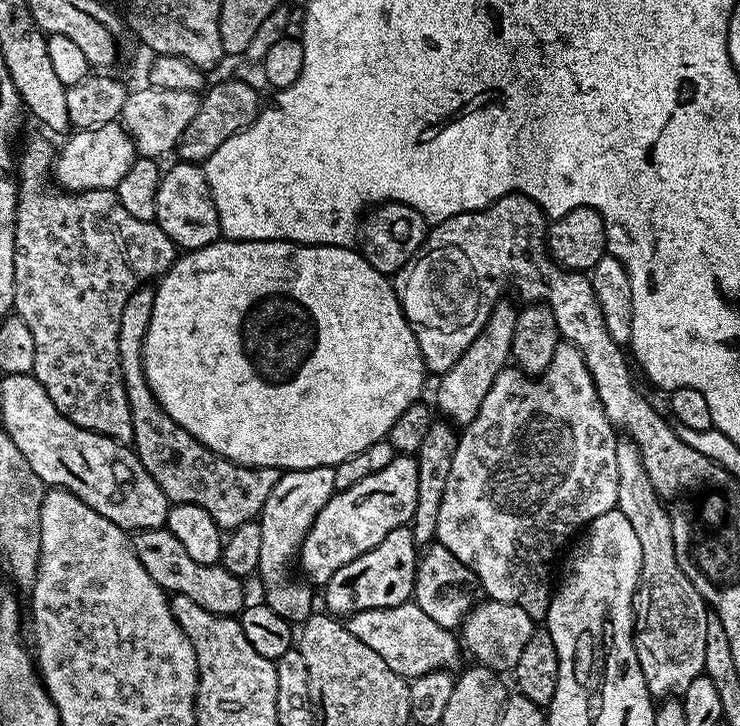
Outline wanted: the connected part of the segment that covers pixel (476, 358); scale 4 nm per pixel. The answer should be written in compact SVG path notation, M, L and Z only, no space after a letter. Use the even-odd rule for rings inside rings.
M497 302L493 306L490 318L482 326L478 338L474 338L474 342L466 346L462 358L458 358L458 362L454 362L454 366L450 366L450 370L439 377L435 407L438 412L440 407L439 415L453 425L467 426L476 417L482 406L482 398L486 398L490 386L494 384L494 378L502 369L509 367L518 308L517 305L504 303Z

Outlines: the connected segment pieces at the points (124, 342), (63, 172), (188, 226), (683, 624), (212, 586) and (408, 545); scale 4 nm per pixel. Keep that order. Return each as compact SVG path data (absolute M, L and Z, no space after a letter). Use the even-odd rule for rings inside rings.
M151 287L137 288L134 294L130 294L122 310L122 322L118 322L118 358L126 398L132 411L132 448L142 466L166 494L169 503L202 506L221 531L231 532L259 517L282 472L274 467L248 468L214 454L186 430L182 430L182 426L178 426L160 407L156 395L146 382L144 369L144 339L150 326L155 297L156 293Z
M113 122L101 128L81 128L67 137L64 145L59 145L54 156L54 180L66 192L86 190L115 190L118 182L126 178L126 170L138 158L136 143L124 129L123 123Z
M176 162L173 168L163 169L156 195L155 227L161 228L176 243L177 249L205 248L221 239L220 219L206 182L206 174L199 164Z
M627 438L617 439L616 453L616 507L626 514L642 546L640 580L636 583L636 596L632 600L632 641L648 691L653 697L667 698L683 694L686 686L690 686L690 682L703 673L706 662L706 618L710 615L710 609L702 594L694 590L694 582L690 582L690 578L682 574L682 566L678 566L678 558L674 554L674 530L670 530L668 512L650 482L650 474L646 474L646 466L642 466L636 443Z
M167 527L136 532L130 543L150 578L165 592L188 597L204 610L210 610L212 614L219 616L236 616L244 610L246 599L244 600L243 579L228 572L221 564L195 562L183 549L182 542L174 534L170 534Z
M411 527L390 530L378 546L366 550L354 562L346 562L323 585L324 604L329 613L337 618L347 618L362 610L382 610L390 606L407 604L416 591L416 561L418 545Z

